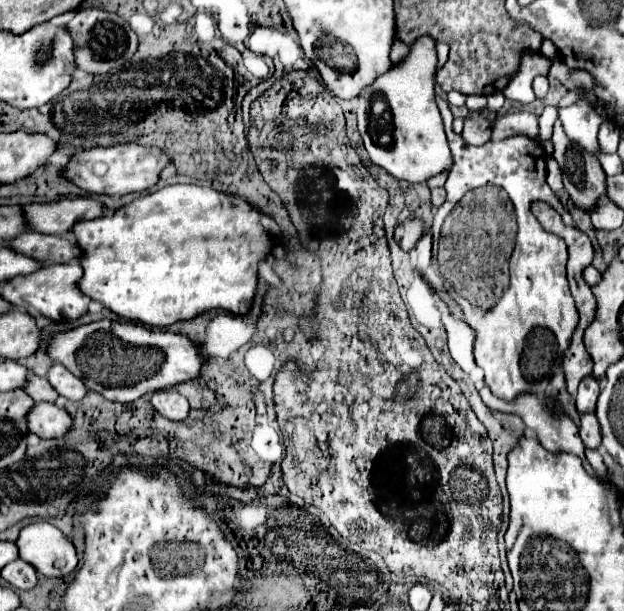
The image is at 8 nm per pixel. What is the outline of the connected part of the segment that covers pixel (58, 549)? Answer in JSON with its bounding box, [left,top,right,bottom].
[16,521,78,577]

